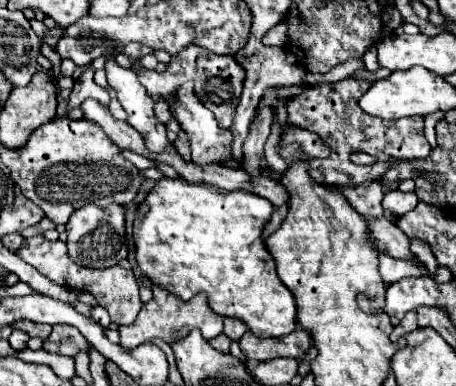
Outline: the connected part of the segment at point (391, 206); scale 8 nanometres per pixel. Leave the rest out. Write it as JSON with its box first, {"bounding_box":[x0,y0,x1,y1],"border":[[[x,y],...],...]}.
{"bounding_box":[383,189,419,217],"border":[[[395,189],[395,191],[385,193],[385,197],[383,197],[383,209],[389,209],[389,211],[393,211],[399,217],[405,215],[407,211],[411,211],[417,203],[419,203],[419,197],[417,197],[415,191],[403,193],[403,191]]]}

